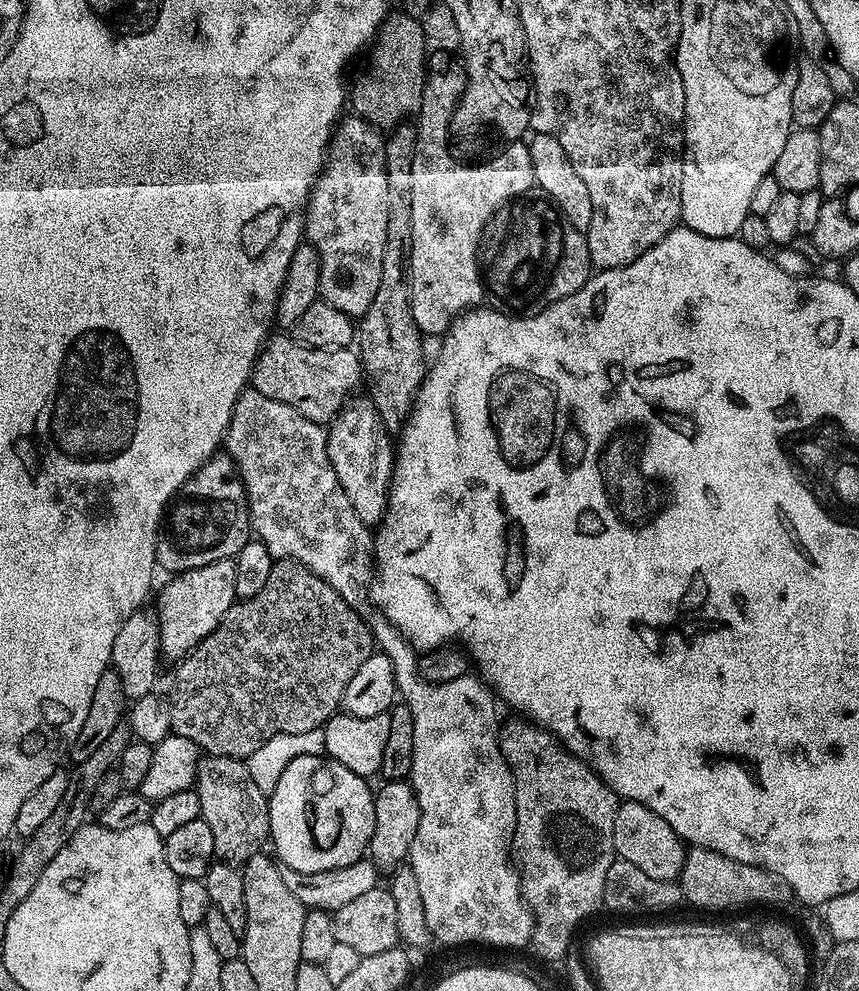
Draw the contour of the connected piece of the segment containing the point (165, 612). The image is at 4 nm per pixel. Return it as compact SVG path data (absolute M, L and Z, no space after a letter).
M218 558L214 562L206 562L206 566L191 568L185 572L173 575L172 580L160 592L160 597L156 600L154 615L157 624L160 625L160 651L165 661L179 662L187 656L188 651L195 646L198 641L208 632L222 622L226 610L236 603L238 597L234 590L234 559Z

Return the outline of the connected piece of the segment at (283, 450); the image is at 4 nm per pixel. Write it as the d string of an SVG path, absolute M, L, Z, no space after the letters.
M245 390L240 393L232 411L230 426L224 435L223 447L232 457L232 461L235 462L236 469L240 472L240 477L244 483L244 489L248 495L248 513L252 519L252 532L255 539L261 540L266 546L266 550L270 550L270 554L276 560L296 560L300 564L306 565L311 572L318 574L318 578L325 580L346 603L353 606L360 606L360 603L365 603L368 600L368 590L374 575L374 560L370 555L374 548L374 536L369 525L362 523L358 514L354 514L354 506L350 506L350 498L346 498L346 494L340 489L340 483L334 474L334 466L330 466L330 454L326 454L325 429L310 418L298 414L298 410L294 410L294 406L286 406L286 402L274 402L274 398L266 398L266 394Z

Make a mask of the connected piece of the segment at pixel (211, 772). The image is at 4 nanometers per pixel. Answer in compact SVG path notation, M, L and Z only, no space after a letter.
M201 755L194 787L202 802L201 817L210 826L210 834L214 834L215 859L243 866L269 839L268 796L250 778L247 763L235 756Z

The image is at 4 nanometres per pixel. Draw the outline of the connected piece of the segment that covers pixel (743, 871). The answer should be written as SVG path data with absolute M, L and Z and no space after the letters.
M689 847L684 854L684 865L678 877L681 897L696 908L720 912L723 908L744 908L747 904L784 904L793 894L774 873L746 862L734 862L709 848Z

